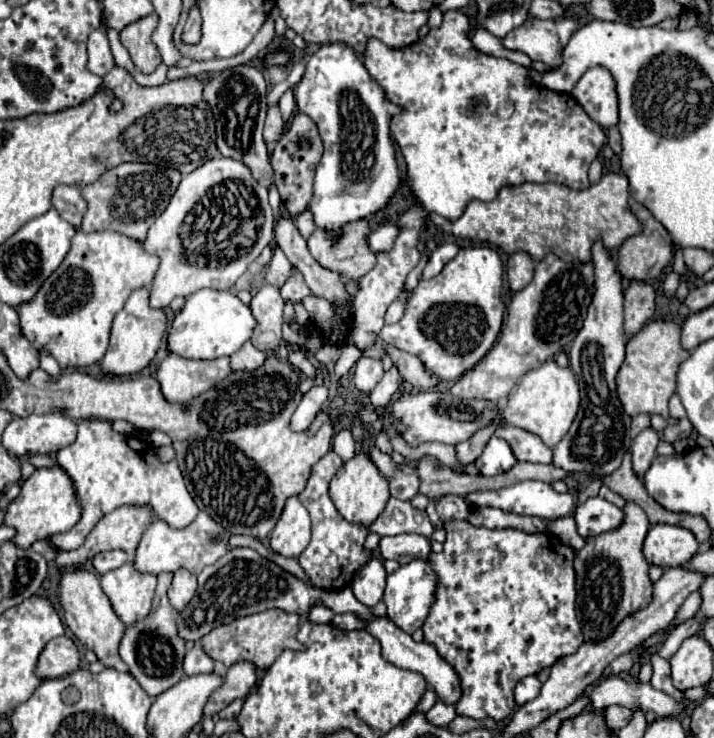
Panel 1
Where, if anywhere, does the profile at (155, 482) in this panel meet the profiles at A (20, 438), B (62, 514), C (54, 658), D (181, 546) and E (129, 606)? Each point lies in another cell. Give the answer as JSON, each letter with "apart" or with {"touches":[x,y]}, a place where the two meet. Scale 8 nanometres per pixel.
{"A":{"touches":[73,442]},"B":{"touches":[76,494]},"C":"apart","D":{"touches":[174,527]},"E":"apart"}

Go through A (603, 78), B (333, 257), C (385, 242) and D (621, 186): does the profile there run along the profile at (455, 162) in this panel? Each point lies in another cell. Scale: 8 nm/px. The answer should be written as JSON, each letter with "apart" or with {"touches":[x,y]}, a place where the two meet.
{"A":{"touches":[586,112]},"B":{"touches":[369,270]},"C":{"touches":[394,241]},"D":{"touches":[498,193]}}

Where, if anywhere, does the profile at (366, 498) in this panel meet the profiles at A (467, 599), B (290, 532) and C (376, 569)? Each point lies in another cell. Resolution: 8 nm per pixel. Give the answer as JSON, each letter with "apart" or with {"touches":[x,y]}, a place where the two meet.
{"A":"apart","B":"apart","C":"apart"}

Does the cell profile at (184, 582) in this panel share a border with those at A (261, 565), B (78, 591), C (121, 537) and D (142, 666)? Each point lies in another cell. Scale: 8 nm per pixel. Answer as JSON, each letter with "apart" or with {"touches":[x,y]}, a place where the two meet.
{"A":{"touches":[192,597]},"B":"apart","C":"apart","D":{"touches":[167,594]}}

